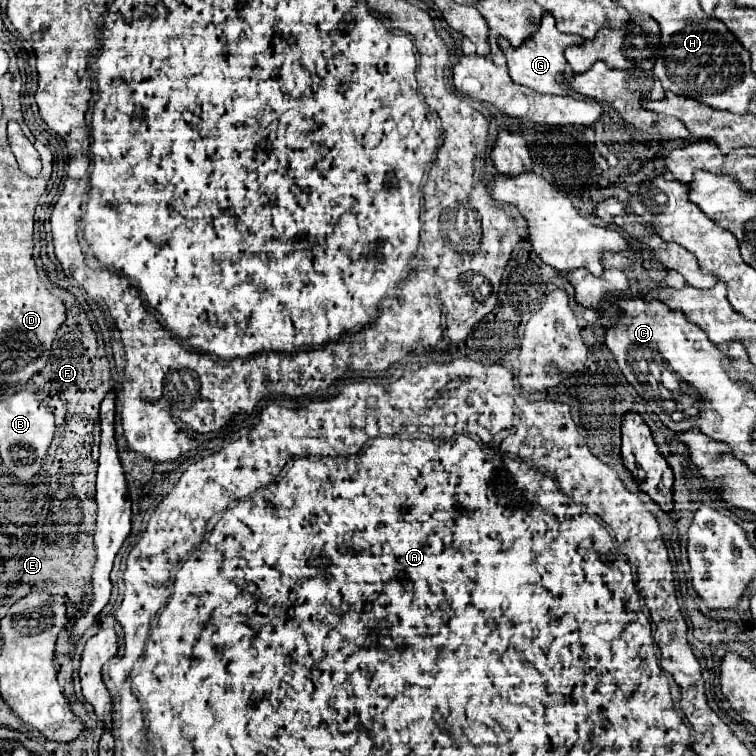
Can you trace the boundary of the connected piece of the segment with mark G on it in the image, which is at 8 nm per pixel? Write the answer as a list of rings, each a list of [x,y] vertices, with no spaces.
[[[544,13],[540,29],[536,31],[536,37],[532,37],[532,41],[526,41],[519,48],[513,48],[509,42],[503,38],[498,38],[498,45],[502,53],[506,55],[508,61],[508,69],[510,69],[510,77],[512,81],[526,85],[538,93],[548,93],[548,95],[568,95],[568,87],[564,85],[564,49],[572,47],[572,45],[580,45],[584,43],[584,39],[580,35],[568,35],[568,33],[560,33],[554,25],[554,17],[550,13]]]

